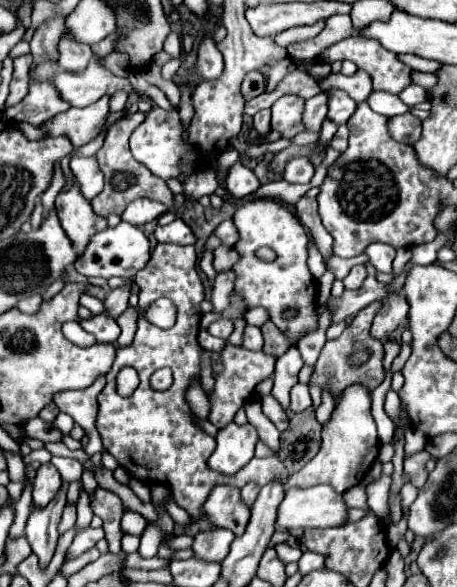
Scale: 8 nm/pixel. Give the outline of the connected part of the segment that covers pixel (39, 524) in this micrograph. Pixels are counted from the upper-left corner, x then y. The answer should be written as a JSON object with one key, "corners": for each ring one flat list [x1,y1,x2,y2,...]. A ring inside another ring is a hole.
{"corners":[[63,480,57,496,45,508,33,510,27,520,25,536,27,536,33,552,39,556,41,568,45,568,49,564,49,560,53,558,55,546,57,546,57,538,59,538,57,526,61,522,61,514,67,504,67,488,69,488,69,482]]}

